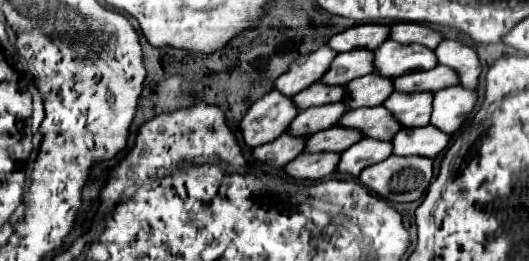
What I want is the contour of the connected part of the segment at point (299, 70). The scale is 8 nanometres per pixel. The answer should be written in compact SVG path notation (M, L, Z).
M321 46L313 54L305 54L301 58L297 58L289 66L289 70L273 82L273 90L279 90L285 96L293 96L293 94L305 90L307 86L317 82L327 72L335 54L337 52L329 50L329 46Z

